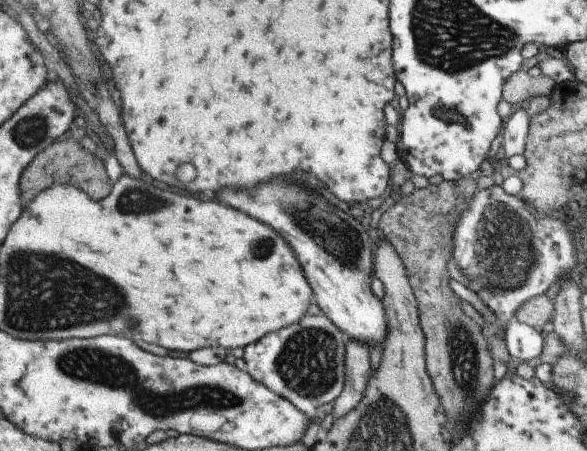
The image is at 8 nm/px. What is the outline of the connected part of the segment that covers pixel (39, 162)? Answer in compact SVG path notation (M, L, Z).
M78 137L61 139L53 142L47 149L44 149L28 168L25 169L21 178L21 191L23 191L23 201L33 201L41 191L55 187L57 184L73 184L90 193L93 199L105 199L111 192L114 183L107 175L104 161L95 154L90 154L85 150Z

